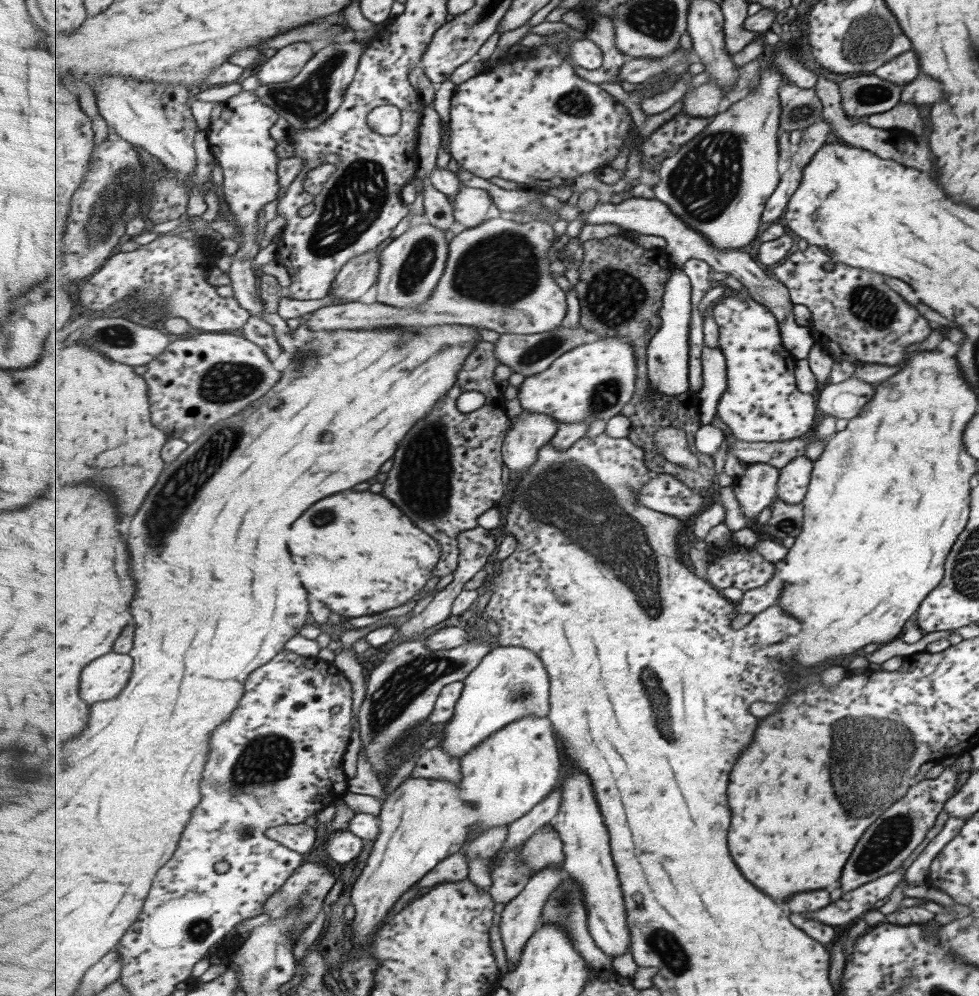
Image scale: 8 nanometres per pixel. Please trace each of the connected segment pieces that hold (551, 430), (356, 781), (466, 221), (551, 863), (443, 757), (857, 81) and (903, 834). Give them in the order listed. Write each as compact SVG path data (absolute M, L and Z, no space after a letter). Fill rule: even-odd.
M523 411L513 418L502 453L504 464L513 474L525 472L539 460L539 452L545 444L552 442L560 423L547 414Z
M362 747L358 752L356 775L349 780L349 792L375 796L380 799L381 804L387 799L387 795L383 792L383 784L378 780L377 772L371 767Z
M462 184L453 201L456 221L467 229L475 228L485 222L485 215L493 204L495 202L487 190Z
M545 825L539 831L535 831L533 836L525 843L525 850L521 851L521 864L529 866L532 876L547 868L563 867L565 862L564 840L561 838L559 831L552 825Z
M434 747L423 752L417 758L416 766L410 777L424 777L460 783L463 780L461 760L453 758L439 747Z
M871 73L843 79L837 87L845 113L857 119L891 110L897 104L902 89Z
M953 767L945 769L933 780L921 780L911 785L905 794L873 822L873 828L865 832L865 840L857 844L857 852L849 856L849 864L845 864L845 876L841 876L839 886L843 890L853 890L865 882L876 880L879 876L893 872L901 866L901 862L923 842L927 830L933 826L936 816L941 812L945 800L953 795L956 777L959 771Z

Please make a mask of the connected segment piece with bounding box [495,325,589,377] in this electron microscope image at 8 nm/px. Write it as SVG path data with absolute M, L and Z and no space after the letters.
M561 325L550 332L501 335L499 340L495 342L497 359L499 359L499 364L509 366L513 372L519 372L525 377L533 376L547 370L562 354L585 344L587 333L589 332L582 325L575 326L575 329L568 329Z

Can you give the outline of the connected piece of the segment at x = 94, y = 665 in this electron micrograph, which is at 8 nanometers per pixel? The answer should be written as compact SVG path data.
M111 652L109 656L100 656L100 658L101 660L95 659L85 667L85 676L81 678L81 697L84 697L85 702L90 705L116 699L128 686L134 672L135 664L133 664L133 657L130 653Z

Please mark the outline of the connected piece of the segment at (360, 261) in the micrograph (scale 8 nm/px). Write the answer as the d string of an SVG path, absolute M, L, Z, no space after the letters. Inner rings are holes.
M373 249L364 255L357 256L355 259L351 259L349 263L345 265L342 272L337 276L336 283L332 288L332 294L335 297L341 299L339 304L349 304L351 302L359 302L361 296L373 286L377 285L379 276L381 274L381 253L379 250Z

